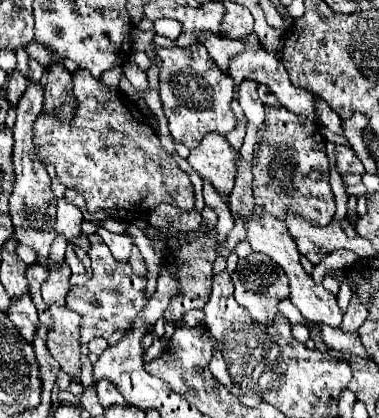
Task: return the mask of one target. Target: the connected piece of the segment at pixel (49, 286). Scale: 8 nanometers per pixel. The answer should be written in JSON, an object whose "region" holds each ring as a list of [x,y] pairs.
{"region":[[[62,264],[58,272],[50,272],[50,278],[42,284],[42,298],[48,306],[62,304],[66,306],[66,296],[70,292],[70,268],[68,264]]]}

